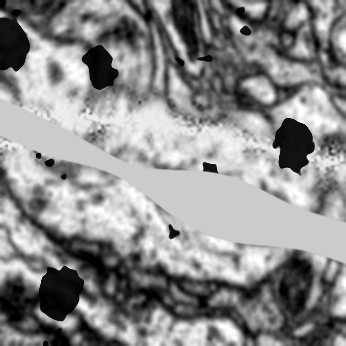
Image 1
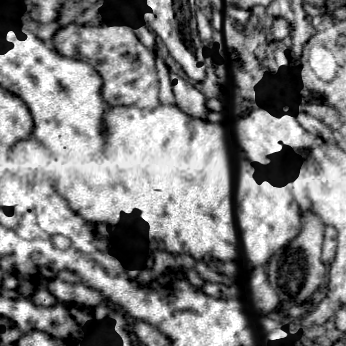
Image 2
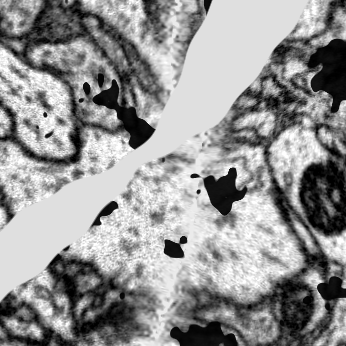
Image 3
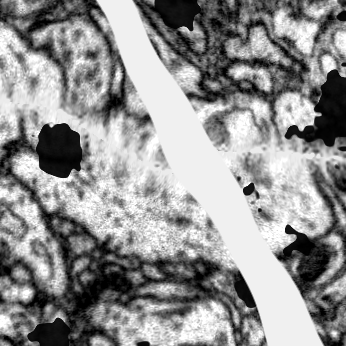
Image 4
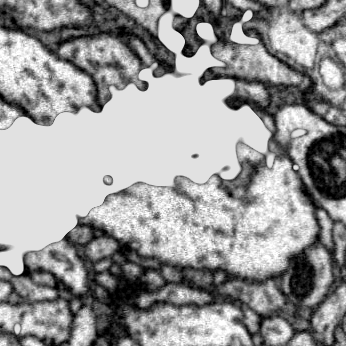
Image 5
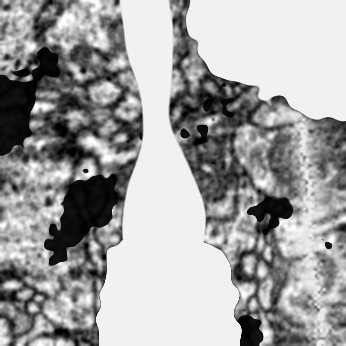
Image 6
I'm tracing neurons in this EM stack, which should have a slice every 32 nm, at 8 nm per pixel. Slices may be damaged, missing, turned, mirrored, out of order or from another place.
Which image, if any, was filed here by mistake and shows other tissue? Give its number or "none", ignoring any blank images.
6

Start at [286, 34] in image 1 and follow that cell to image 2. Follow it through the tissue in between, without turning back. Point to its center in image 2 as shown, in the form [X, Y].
[280, 29]

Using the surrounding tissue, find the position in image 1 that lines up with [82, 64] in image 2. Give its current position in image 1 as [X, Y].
[78, 43]

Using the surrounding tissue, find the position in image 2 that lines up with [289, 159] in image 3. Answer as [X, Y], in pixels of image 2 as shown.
[262, 139]

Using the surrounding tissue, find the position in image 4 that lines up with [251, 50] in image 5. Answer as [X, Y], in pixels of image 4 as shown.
[257, 37]

